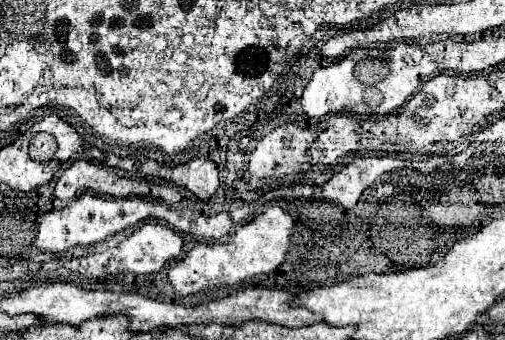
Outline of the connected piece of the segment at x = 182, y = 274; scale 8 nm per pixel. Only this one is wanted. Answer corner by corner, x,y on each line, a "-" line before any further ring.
271,206
265,212
257,214
251,222
239,226
231,236
227,236
227,240
215,244
199,244
191,248
183,260
175,262
169,268
169,280
181,296
187,296
207,288
225,288
257,274
269,274
285,262
285,254
291,246
293,228
295,220
279,206

